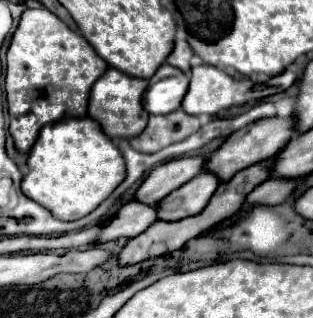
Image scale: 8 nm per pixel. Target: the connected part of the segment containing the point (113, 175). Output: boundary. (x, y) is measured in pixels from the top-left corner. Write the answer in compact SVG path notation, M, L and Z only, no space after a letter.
M64 118L40 130L28 154L28 174L22 192L48 208L60 220L78 220L96 210L124 180L124 156L94 118Z

